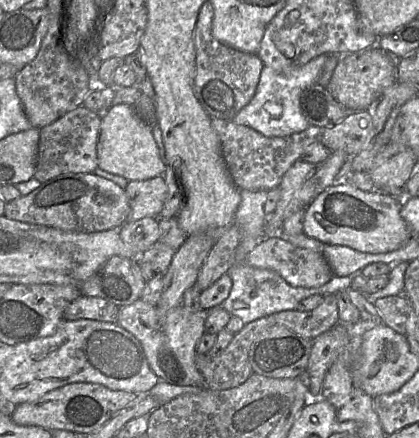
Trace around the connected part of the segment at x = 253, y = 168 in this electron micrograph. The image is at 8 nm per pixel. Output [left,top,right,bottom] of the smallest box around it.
[211,117,323,192]

